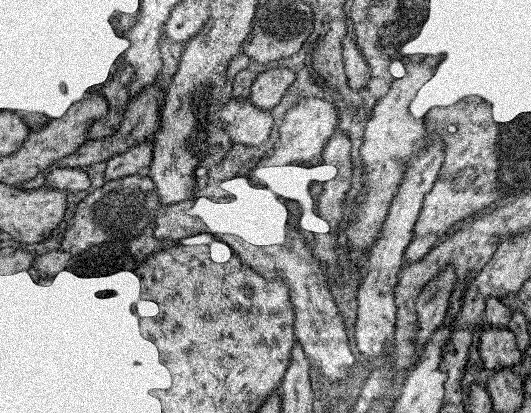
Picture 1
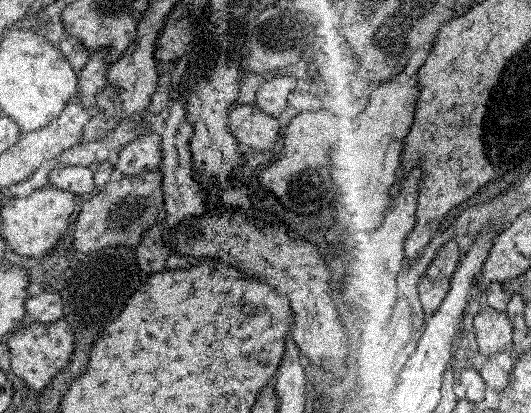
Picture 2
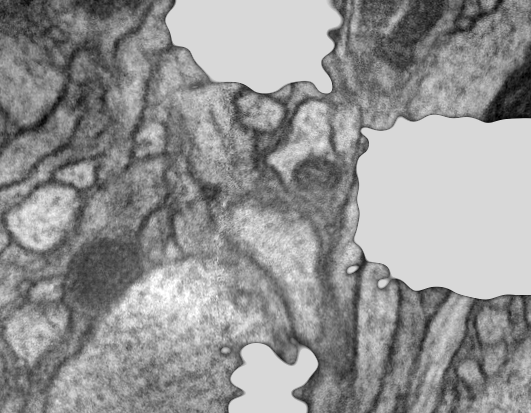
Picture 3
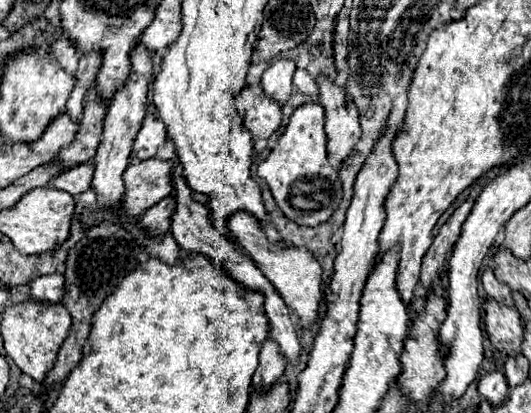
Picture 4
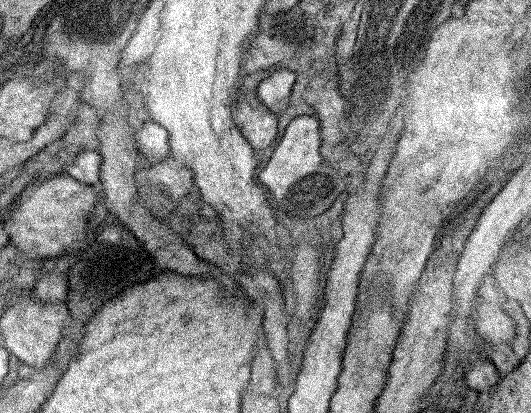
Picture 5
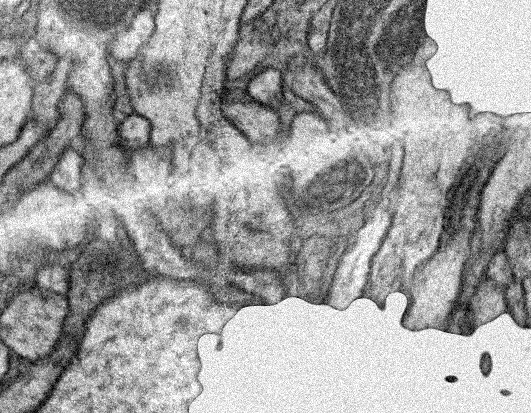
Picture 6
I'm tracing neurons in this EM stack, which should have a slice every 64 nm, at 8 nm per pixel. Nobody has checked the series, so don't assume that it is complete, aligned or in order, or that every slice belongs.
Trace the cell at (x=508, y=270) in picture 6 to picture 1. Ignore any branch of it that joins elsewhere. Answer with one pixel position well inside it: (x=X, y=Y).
(x=497, y=314)

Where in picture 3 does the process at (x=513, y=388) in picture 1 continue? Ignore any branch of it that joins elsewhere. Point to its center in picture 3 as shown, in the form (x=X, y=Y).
(x=495, y=356)

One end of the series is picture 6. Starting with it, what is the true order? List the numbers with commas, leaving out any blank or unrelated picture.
6, 5, 4, 3, 2, 1

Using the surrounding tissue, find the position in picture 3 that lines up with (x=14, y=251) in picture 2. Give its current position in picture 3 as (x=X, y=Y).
(x=18, y=245)

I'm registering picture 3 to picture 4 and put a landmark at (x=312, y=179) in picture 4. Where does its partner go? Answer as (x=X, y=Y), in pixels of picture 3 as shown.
(x=319, y=164)

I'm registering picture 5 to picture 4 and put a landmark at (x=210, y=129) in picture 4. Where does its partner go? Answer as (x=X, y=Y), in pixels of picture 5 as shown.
(x=212, y=144)

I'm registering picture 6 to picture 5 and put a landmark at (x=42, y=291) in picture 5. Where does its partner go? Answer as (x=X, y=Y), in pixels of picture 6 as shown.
(x=43, y=286)

